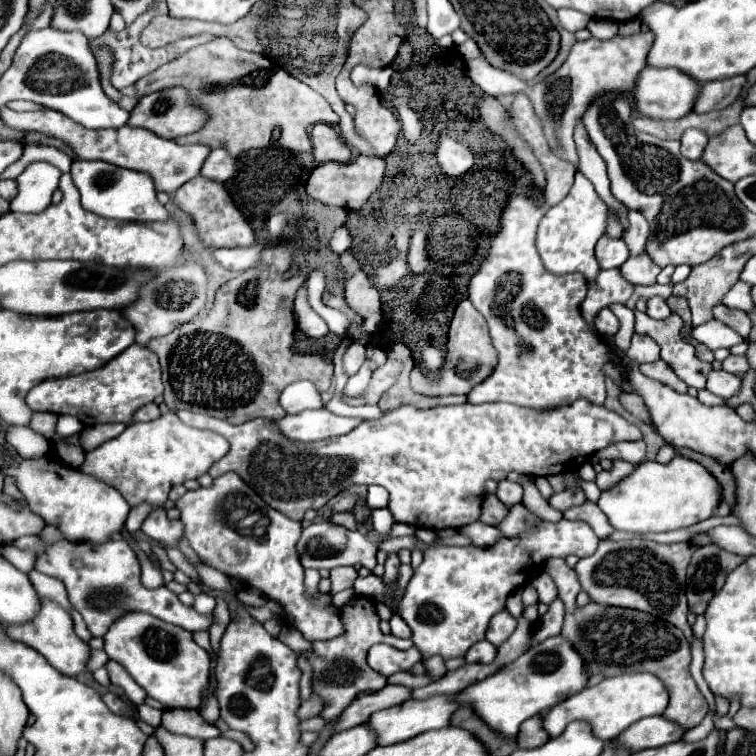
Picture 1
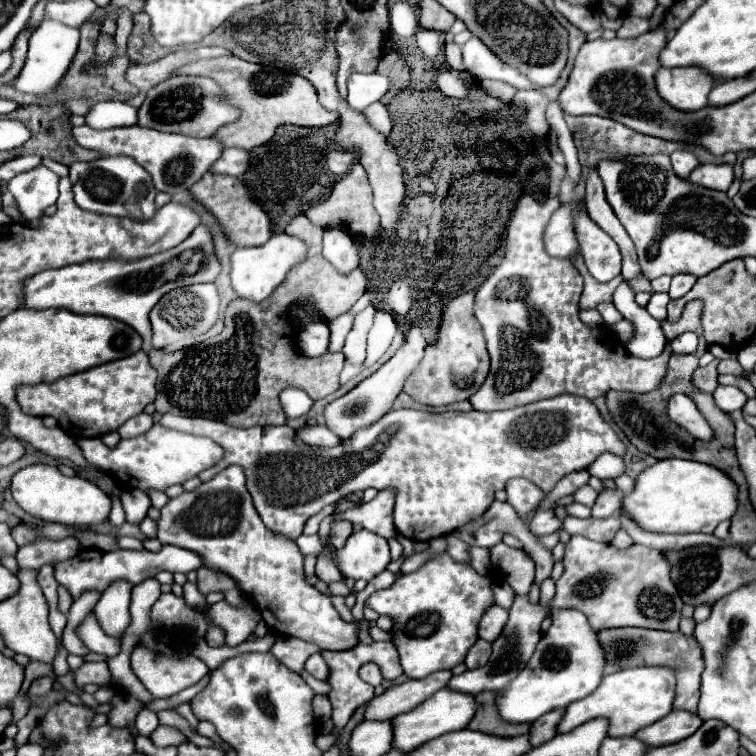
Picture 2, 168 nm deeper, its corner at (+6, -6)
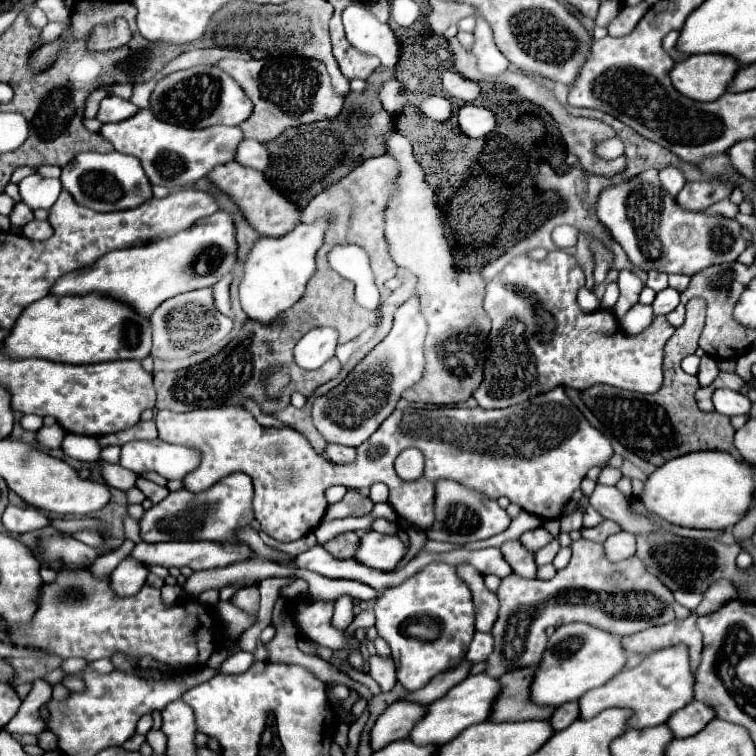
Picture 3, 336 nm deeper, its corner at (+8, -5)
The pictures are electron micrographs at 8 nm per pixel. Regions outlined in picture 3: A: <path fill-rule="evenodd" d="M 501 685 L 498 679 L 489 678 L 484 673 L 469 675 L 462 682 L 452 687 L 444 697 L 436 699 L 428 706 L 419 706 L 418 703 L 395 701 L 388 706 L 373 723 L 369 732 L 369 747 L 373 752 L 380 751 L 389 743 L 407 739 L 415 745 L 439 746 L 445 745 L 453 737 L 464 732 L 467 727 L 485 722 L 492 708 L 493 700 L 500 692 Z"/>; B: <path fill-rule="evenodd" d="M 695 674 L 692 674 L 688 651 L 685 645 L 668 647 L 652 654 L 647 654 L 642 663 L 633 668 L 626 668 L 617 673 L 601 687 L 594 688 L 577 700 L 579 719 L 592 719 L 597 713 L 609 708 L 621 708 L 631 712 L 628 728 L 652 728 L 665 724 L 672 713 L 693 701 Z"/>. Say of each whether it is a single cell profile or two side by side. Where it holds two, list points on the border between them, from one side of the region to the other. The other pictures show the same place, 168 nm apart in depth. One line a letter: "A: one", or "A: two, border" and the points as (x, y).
A: two, border (426, 706), (425, 713), (413, 725), (407, 734), (408, 737)
B: one

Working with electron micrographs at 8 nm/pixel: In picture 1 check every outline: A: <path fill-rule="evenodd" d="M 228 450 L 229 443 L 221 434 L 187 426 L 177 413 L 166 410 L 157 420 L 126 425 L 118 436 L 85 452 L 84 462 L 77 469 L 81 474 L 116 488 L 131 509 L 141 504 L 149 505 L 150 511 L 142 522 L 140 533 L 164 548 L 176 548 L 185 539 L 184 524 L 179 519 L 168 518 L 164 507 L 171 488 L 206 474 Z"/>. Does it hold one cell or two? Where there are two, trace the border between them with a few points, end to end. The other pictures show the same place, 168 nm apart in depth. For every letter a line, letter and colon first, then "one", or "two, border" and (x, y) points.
A: one

